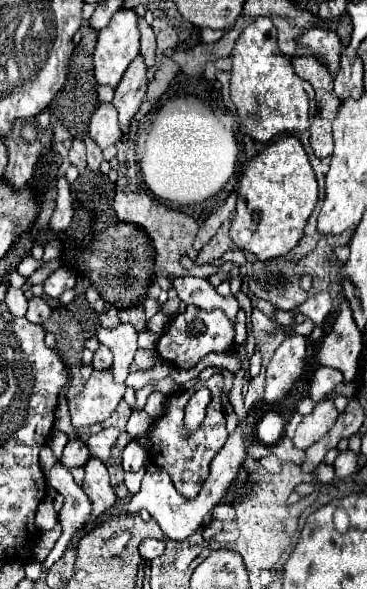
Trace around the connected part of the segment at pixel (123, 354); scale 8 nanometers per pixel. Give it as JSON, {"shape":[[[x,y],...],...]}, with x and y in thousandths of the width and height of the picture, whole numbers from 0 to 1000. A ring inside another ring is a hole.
{"shape":[[[330,548],[308,559],[264,555],[259,572],[308,596],[308,643],[335,650],[373,596],[373,562],[357,552]]]}

